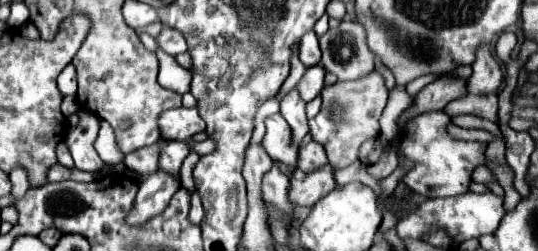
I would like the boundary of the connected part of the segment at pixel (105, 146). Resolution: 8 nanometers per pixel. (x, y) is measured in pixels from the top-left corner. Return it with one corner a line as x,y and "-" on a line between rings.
106,121
100,123
100,135
96,141
96,149
98,149
98,155
110,165
118,165
124,161
124,153
120,151
120,147
116,143
116,135

